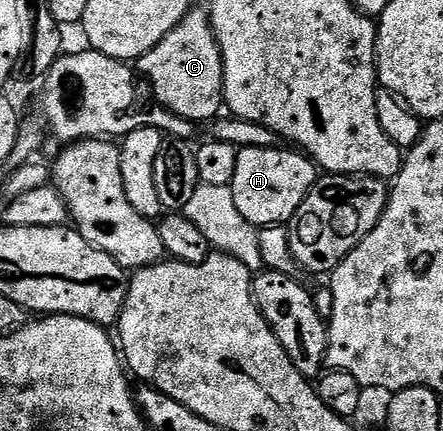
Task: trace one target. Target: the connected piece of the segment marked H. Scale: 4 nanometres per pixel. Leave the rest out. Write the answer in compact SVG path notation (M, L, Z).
M280 146L242 147L237 153L232 185L235 206L259 229L288 224L319 178L319 168L308 155L297 149L281 150Z

